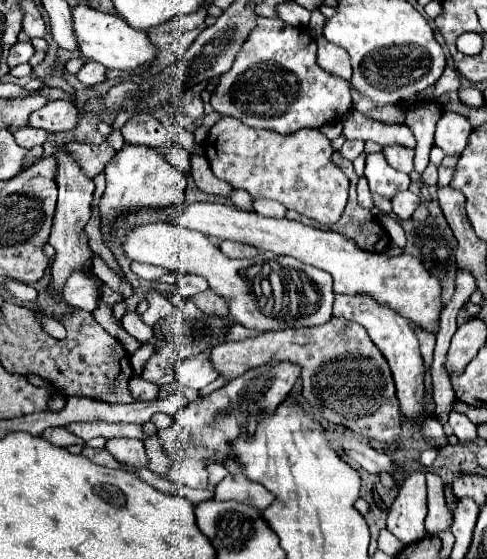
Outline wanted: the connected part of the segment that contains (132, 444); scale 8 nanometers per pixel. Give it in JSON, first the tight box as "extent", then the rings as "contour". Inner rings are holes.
{"extent":[105,439,149,469],"contour":[[[111,439],[105,449],[121,463],[133,467],[133,469],[147,469],[149,459],[145,453],[143,443],[139,439]]]}

